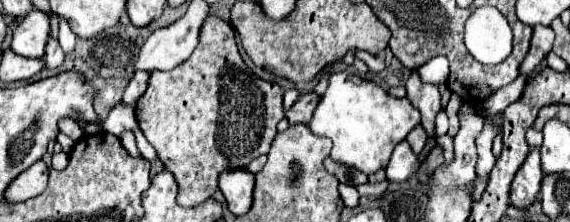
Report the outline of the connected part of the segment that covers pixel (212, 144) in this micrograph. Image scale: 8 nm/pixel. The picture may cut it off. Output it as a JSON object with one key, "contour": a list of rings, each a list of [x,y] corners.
{"contour":[[[218,16],[206,20],[202,38],[186,62],[170,72],[150,74],[148,88],[136,104],[136,118],[178,182],[178,204],[196,206],[212,198],[220,172],[248,168],[254,158],[268,154],[276,126],[284,118],[284,90],[278,84],[274,90],[262,90],[258,82],[240,58],[236,30]]]}

